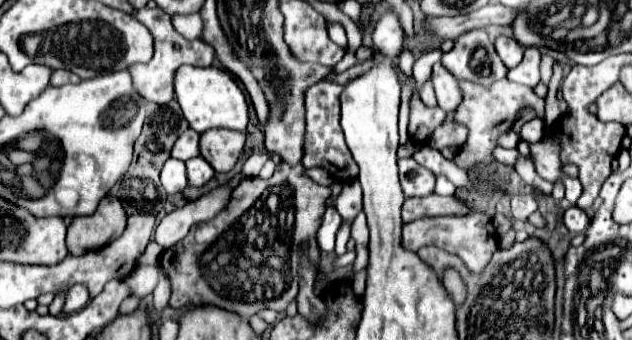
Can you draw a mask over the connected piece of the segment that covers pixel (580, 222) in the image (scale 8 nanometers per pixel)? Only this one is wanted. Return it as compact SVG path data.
M570 206L566 212L564 212L564 226L574 232L574 234L580 234L588 228L590 224L590 218L584 210L580 210L578 206Z

